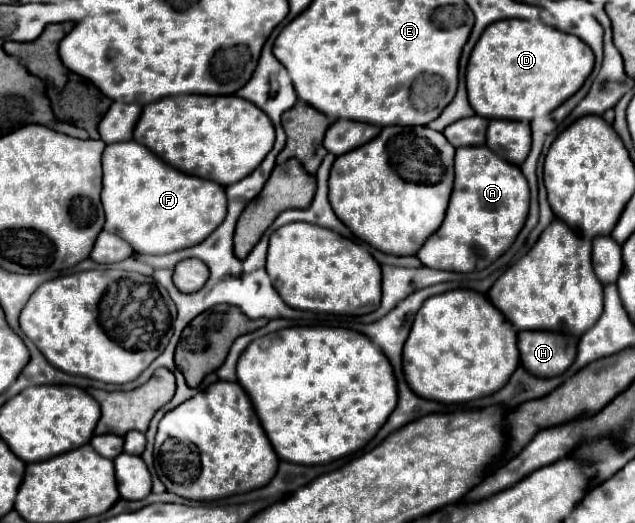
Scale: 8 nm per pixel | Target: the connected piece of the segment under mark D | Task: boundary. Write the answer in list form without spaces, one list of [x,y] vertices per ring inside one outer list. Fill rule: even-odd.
[[[499,20],[487,26],[467,64],[467,95],[483,118],[531,121],[571,98],[593,70],[593,50],[577,36],[541,22]]]

